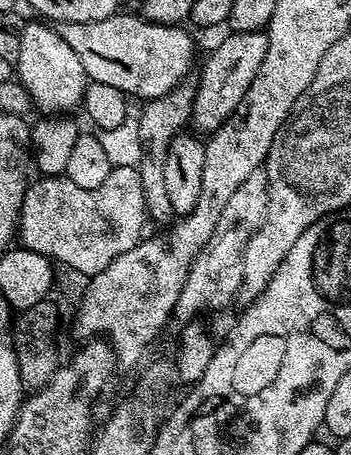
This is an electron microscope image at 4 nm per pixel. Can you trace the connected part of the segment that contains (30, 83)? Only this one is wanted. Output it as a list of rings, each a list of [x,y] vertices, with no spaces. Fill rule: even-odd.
[[[46,22],[21,25],[20,50],[16,61],[16,79],[26,87],[35,109],[43,108],[46,114],[70,114],[83,103],[86,95],[86,71],[76,58],[76,50],[64,42],[61,31]]]

